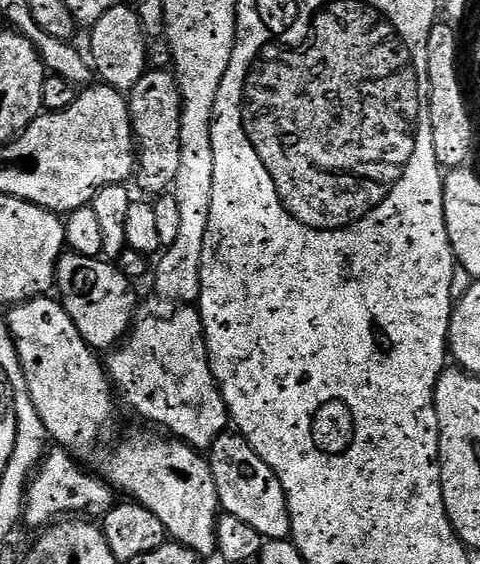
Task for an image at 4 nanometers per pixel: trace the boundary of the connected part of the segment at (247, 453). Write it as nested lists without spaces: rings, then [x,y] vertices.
[[[224,433],[216,437],[209,448],[209,462],[213,481],[217,485],[219,506],[226,514],[245,521],[245,525],[253,525],[253,529],[257,529],[264,540],[286,539],[290,536],[291,518],[285,489],[281,489],[281,481],[277,481],[273,469],[269,469],[269,465],[257,457],[242,435]]]

